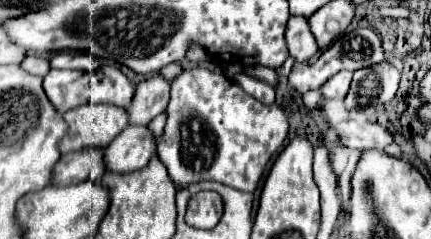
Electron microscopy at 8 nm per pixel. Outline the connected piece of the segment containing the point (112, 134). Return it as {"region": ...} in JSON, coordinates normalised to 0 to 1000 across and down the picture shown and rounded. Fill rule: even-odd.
{"region":[[[188,439],[146,481],[155,556],[137,590],[137,640],[188,623],[244,623],[290,531],[295,456],[267,439]]]}

